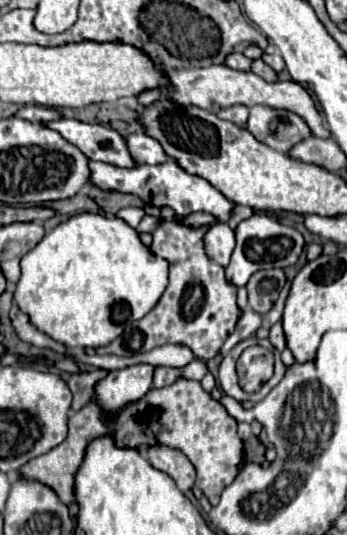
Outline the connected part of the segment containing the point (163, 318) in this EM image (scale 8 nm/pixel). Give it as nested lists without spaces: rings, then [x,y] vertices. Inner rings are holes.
[[[165,220],[157,226],[149,250],[169,262],[169,272],[173,268],[173,288],[167,284],[157,306],[141,320],[137,320],[129,332],[115,338],[109,346],[97,348],[97,354],[135,356],[163,344],[185,344],[191,348],[195,358],[201,360],[209,360],[219,354],[225,338],[233,332],[237,320],[241,318],[241,308],[237,306],[237,286],[233,286],[225,278],[225,270],[219,264],[211,262],[205,254],[203,236],[207,230],[207,226],[191,228],[181,222]],[[135,328],[141,334],[141,344],[133,344]]]

